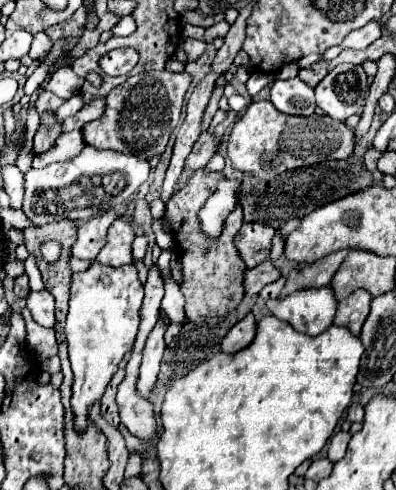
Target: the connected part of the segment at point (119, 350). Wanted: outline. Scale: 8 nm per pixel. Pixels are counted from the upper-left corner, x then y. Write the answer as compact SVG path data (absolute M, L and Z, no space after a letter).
M92 263L84 273L72 275L70 291L70 309L66 315L66 339L74 371L72 385L72 409L76 415L76 427L84 429L88 419L88 409L102 395L112 375L118 369L118 363L126 353L132 351L136 331L138 331L138 311L142 305L144 289L138 281L138 271L134 265L124 267L106 267Z

